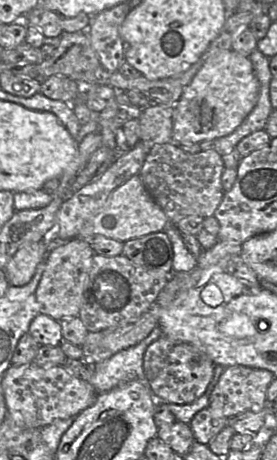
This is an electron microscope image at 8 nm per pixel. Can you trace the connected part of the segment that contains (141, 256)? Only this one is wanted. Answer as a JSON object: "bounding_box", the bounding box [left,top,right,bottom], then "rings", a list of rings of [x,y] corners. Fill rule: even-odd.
{"bounding_box":[122,231,173,274],"rings":[[[164,231],[125,241],[122,255],[149,270],[165,274],[172,271],[173,248]]]}

